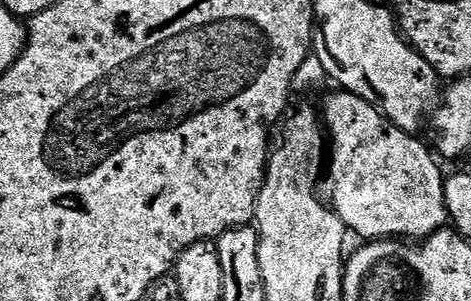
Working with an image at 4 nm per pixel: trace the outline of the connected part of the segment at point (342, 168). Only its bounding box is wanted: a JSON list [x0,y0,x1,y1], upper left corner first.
[324,92,448,240]

